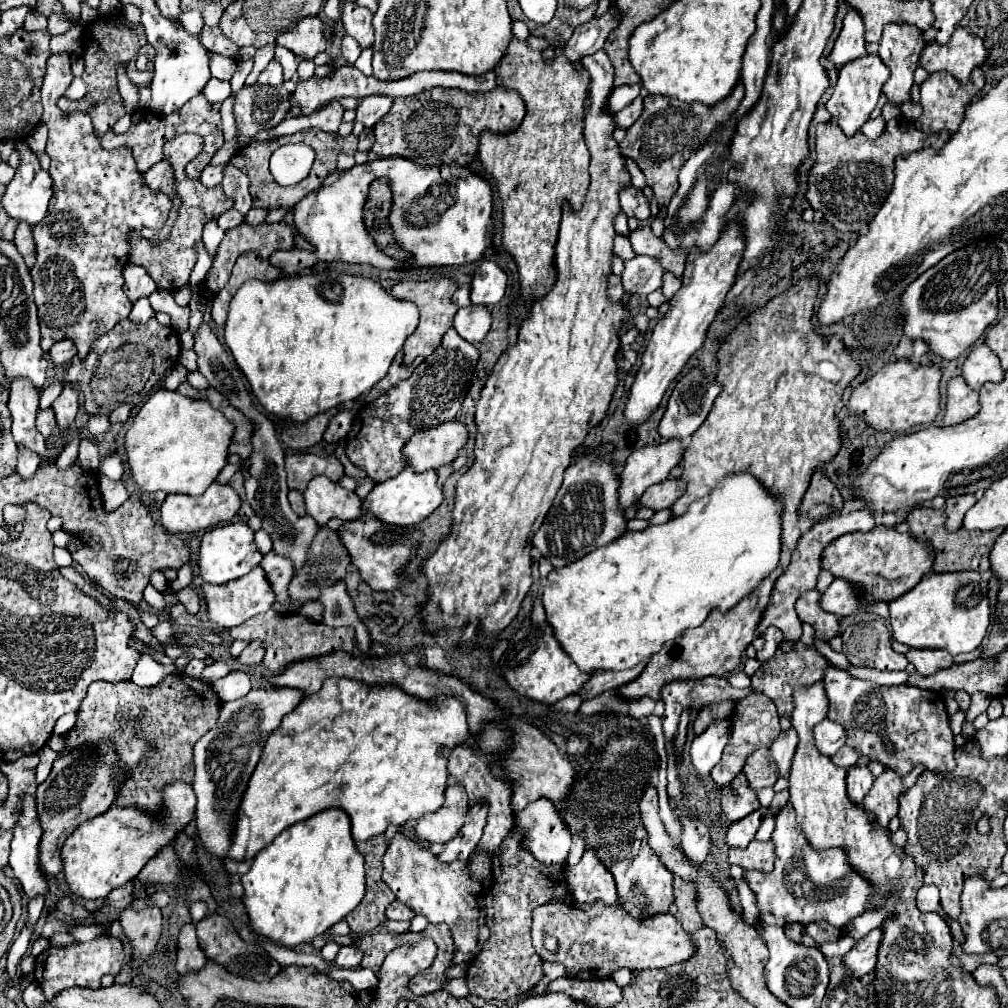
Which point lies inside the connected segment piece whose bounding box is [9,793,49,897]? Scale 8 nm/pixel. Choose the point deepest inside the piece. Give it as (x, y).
(26, 834)

